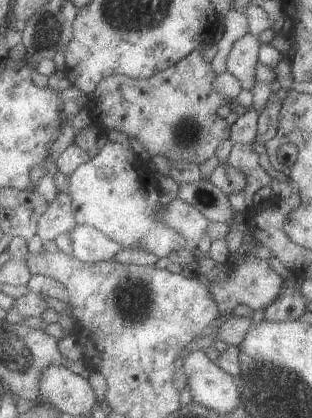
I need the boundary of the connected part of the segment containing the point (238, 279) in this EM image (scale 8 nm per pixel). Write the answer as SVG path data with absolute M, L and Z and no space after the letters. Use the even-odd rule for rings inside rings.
M239 254L236 258L238 265L229 267L230 275L225 281L214 282L199 275L199 278L211 287L212 296L219 306L220 316L225 316L225 314L231 315L239 304L247 305L253 311L259 310L261 307L264 307L264 310L266 310L277 297L280 297L284 290L284 278L271 268L268 259L256 258L246 254Z

